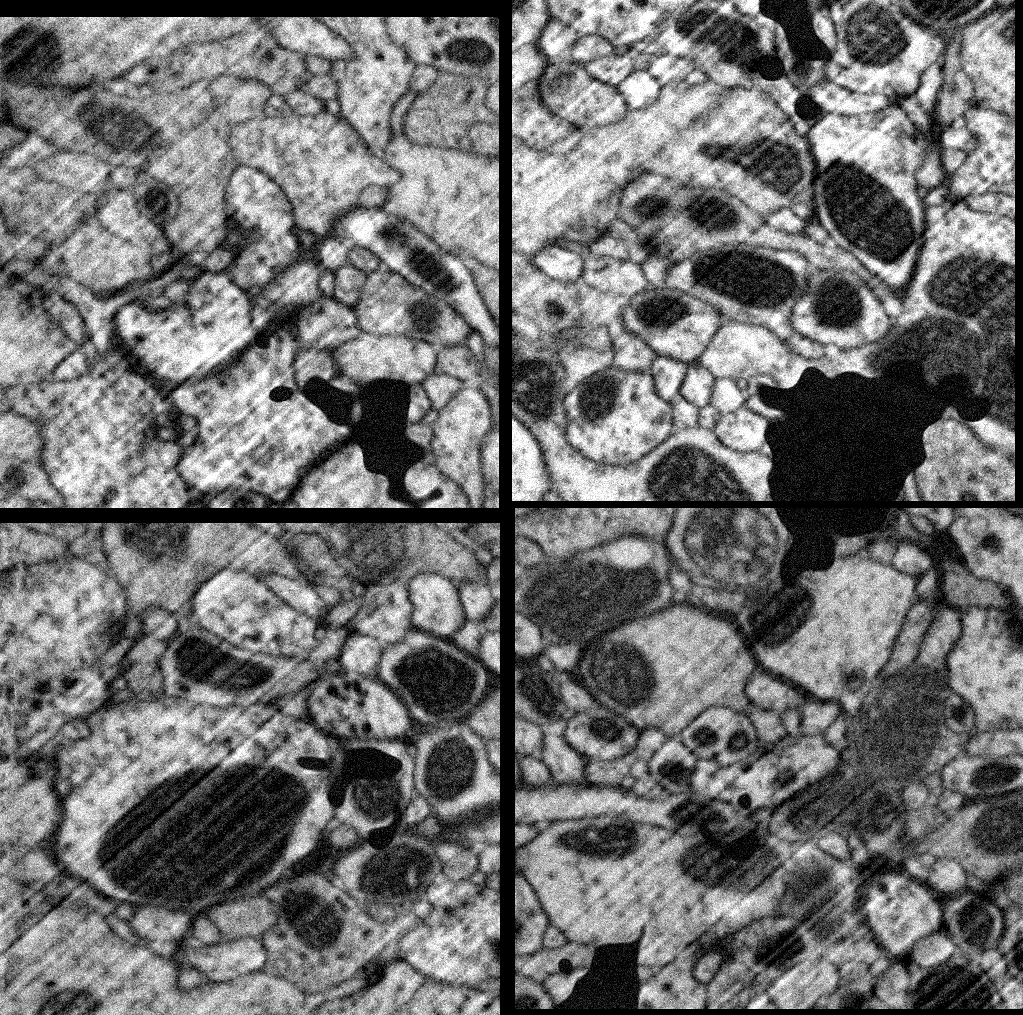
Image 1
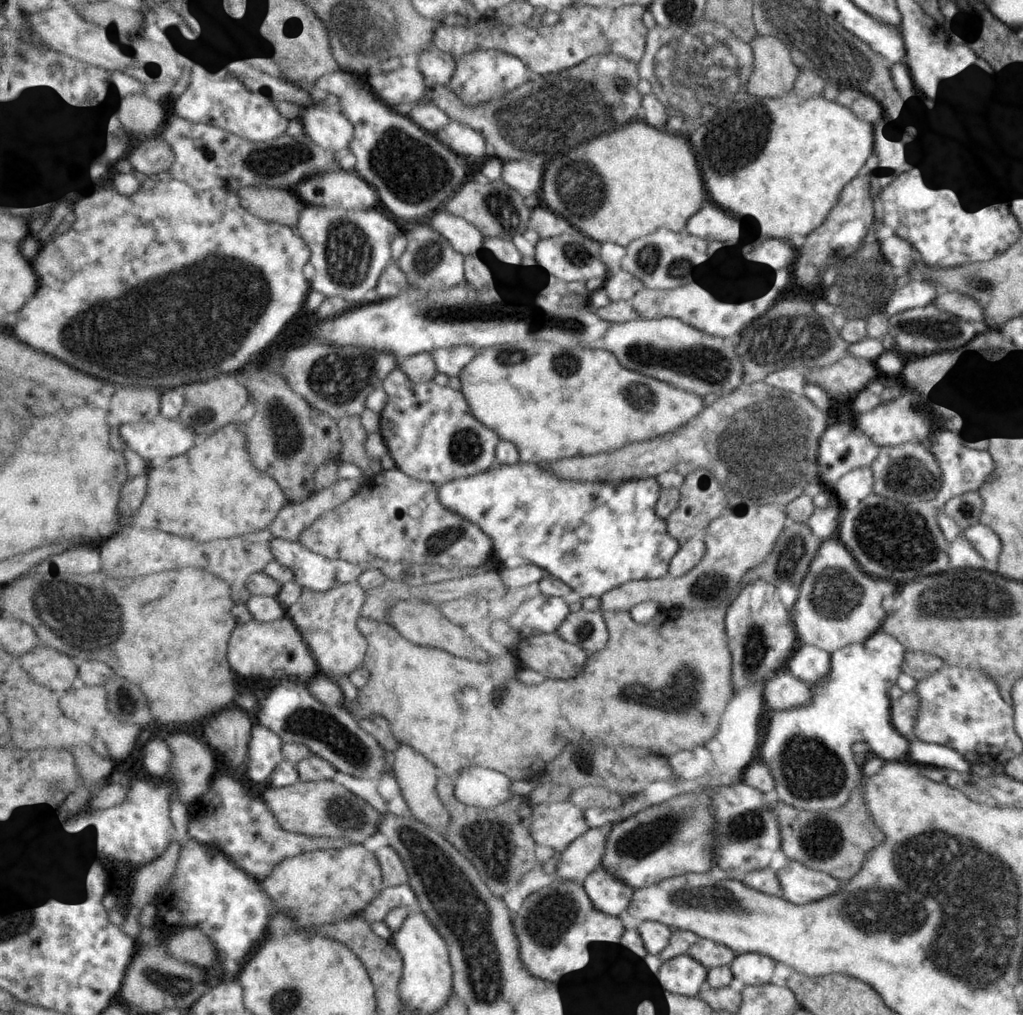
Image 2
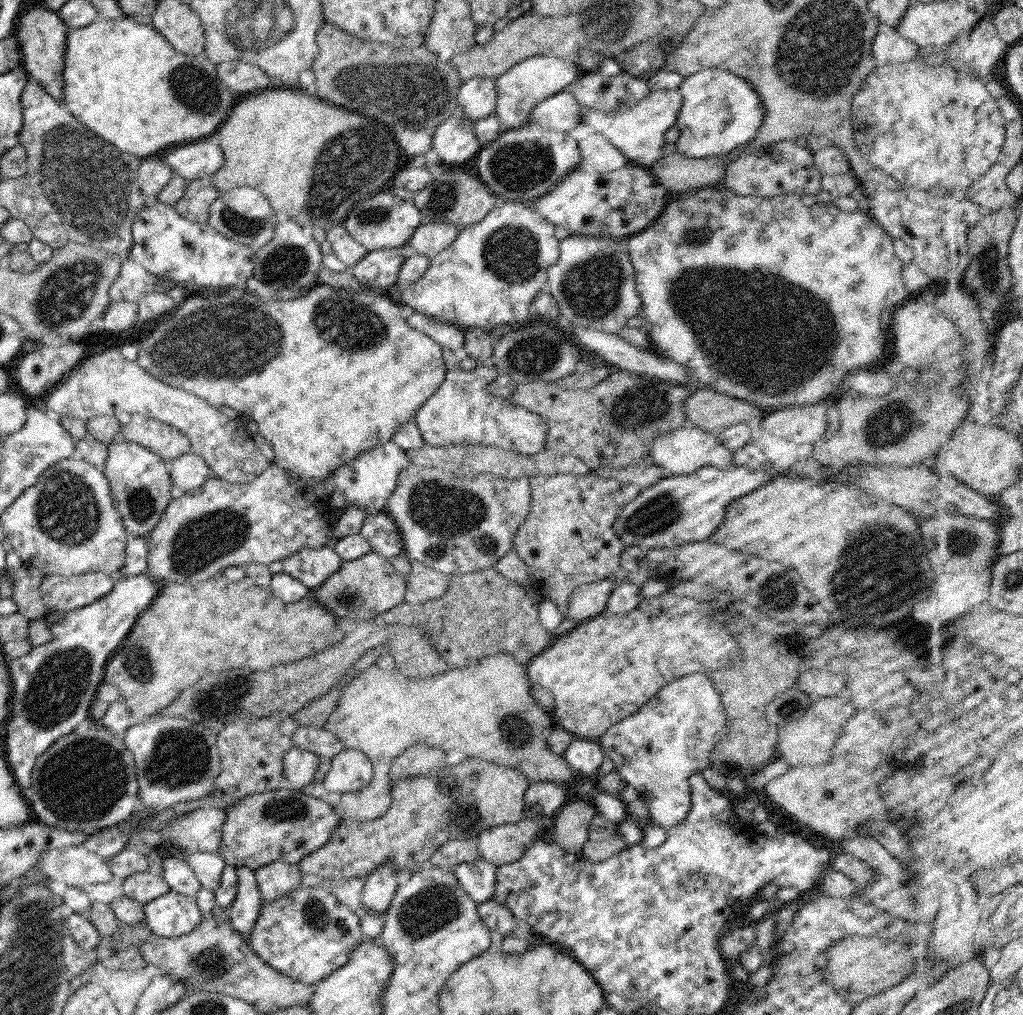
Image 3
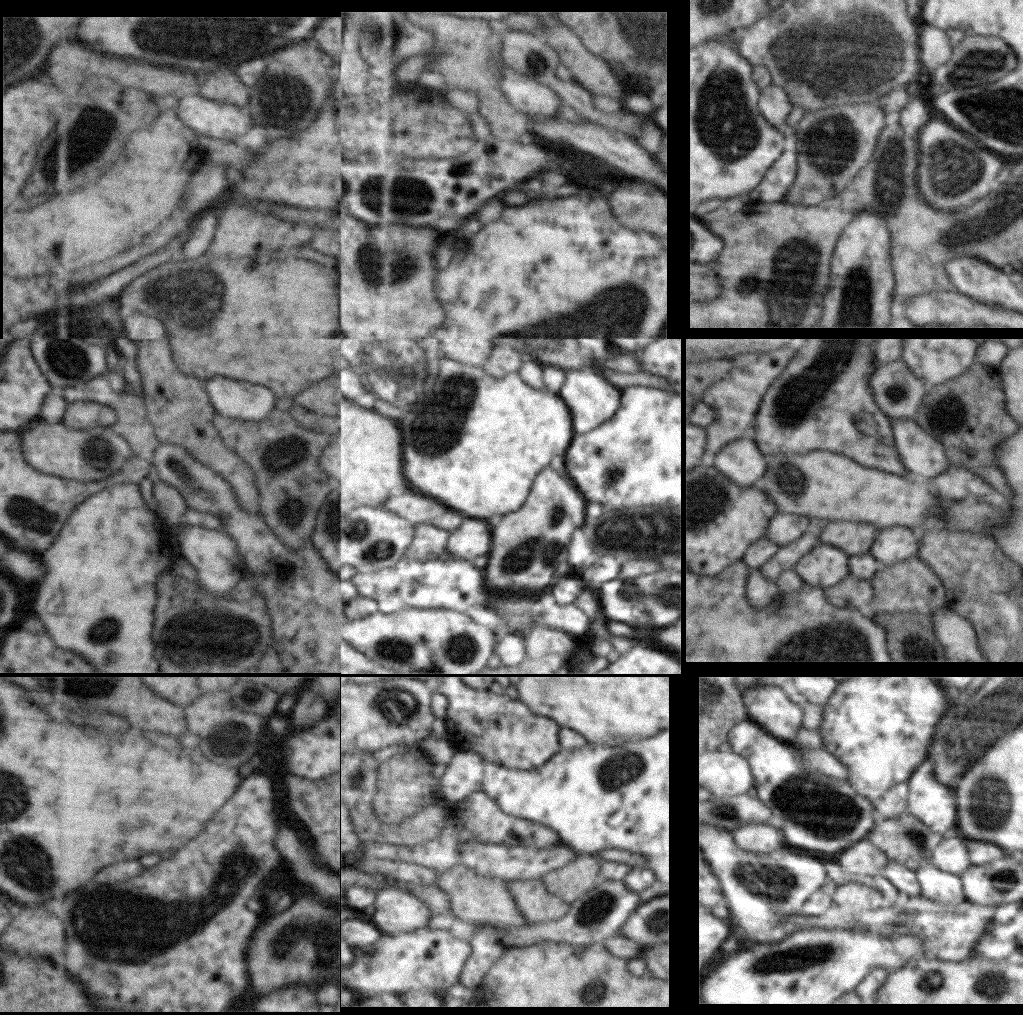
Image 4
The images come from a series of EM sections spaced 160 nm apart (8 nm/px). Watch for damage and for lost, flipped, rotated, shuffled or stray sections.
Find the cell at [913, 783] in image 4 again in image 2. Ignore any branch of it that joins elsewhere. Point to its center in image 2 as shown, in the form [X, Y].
[527, 179]

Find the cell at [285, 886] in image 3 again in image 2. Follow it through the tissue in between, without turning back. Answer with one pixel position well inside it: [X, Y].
[583, 856]

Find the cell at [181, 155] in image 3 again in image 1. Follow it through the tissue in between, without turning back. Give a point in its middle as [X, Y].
[771, 694]

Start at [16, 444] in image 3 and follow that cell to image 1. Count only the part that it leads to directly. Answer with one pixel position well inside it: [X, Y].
[896, 978]

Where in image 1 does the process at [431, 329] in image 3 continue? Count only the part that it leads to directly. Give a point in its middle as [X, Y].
[492, 861]

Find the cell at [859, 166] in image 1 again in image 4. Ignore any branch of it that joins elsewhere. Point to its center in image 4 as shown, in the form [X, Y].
[938, 352]

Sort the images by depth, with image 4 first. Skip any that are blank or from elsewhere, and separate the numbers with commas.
4, 2, 1, 3

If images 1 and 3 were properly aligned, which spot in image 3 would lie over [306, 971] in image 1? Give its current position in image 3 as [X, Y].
[641, 458]

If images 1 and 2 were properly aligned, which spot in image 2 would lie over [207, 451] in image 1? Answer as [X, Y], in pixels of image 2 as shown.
[149, 946]

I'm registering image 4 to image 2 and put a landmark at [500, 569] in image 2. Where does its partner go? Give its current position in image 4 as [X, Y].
[586, 867]

